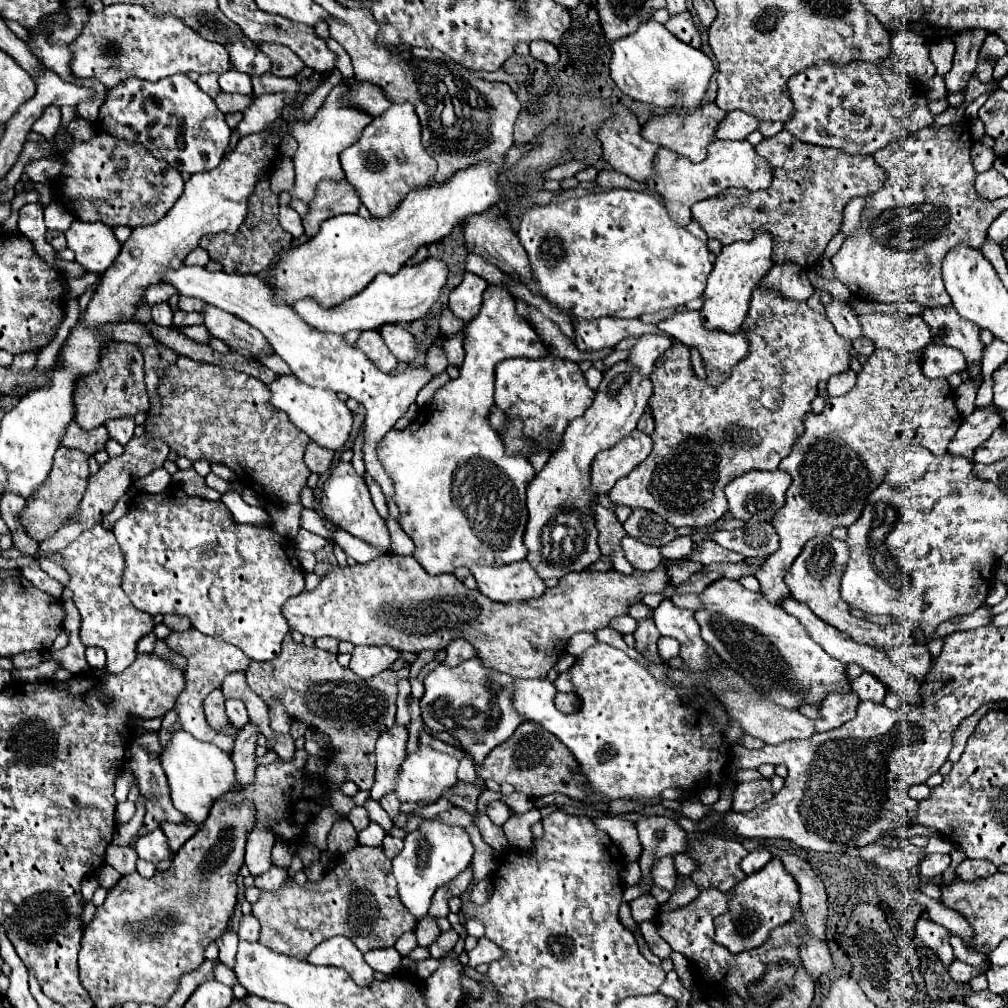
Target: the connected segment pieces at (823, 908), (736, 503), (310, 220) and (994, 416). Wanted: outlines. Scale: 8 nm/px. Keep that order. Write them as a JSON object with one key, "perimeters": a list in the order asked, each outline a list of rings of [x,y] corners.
{"perimeters":[[[[768,848],[772,852],[772,856],[780,858],[786,866],[786,870],[794,876],[794,880],[800,886],[802,892],[802,900],[800,900],[800,908],[806,916],[806,924],[810,926],[810,932],[814,938],[818,940],[826,940],[824,932],[826,932],[826,916],[828,916],[828,902],[826,902],[826,892],[824,892],[824,884],[822,880],[814,874],[812,866],[804,860],[800,860],[794,854],[788,854],[784,850],[778,848]]],[[[750,470],[736,476],[726,486],[726,498],[730,512],[740,520],[770,520],[776,508],[784,506],[784,494],[790,486],[790,476],[784,470],[764,472]]],[[[322,180],[308,204],[308,214],[302,218],[304,232],[306,236],[316,236],[322,220],[338,214],[356,214],[358,208],[360,198],[348,180]]],[[[994,404],[974,410],[958,428],[956,436],[950,440],[948,452],[952,456],[964,456],[972,460],[974,448],[978,448],[978,444],[988,440],[994,428],[998,428],[1000,424],[1002,424],[1002,418],[998,414],[998,408],[994,408]]]]}

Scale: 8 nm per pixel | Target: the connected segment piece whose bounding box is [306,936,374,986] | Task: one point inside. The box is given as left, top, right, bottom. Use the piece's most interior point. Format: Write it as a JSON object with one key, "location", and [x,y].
{"location":[337,951]}

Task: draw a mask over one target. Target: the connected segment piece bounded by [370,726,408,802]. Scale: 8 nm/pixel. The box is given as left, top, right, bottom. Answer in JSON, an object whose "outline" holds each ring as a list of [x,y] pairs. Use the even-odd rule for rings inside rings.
{"outline":[[[392,726],[378,738],[376,744],[376,782],[370,790],[372,800],[384,798],[388,792],[394,792],[394,784],[400,772],[400,764],[406,758],[406,740],[408,730]]]}

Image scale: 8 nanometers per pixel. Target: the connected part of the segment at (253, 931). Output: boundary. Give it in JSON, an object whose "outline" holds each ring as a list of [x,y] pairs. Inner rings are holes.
{"outline":[[[244,916],[240,922],[240,930],[238,930],[240,940],[258,942],[258,934],[260,934],[260,922],[254,916]]]}

